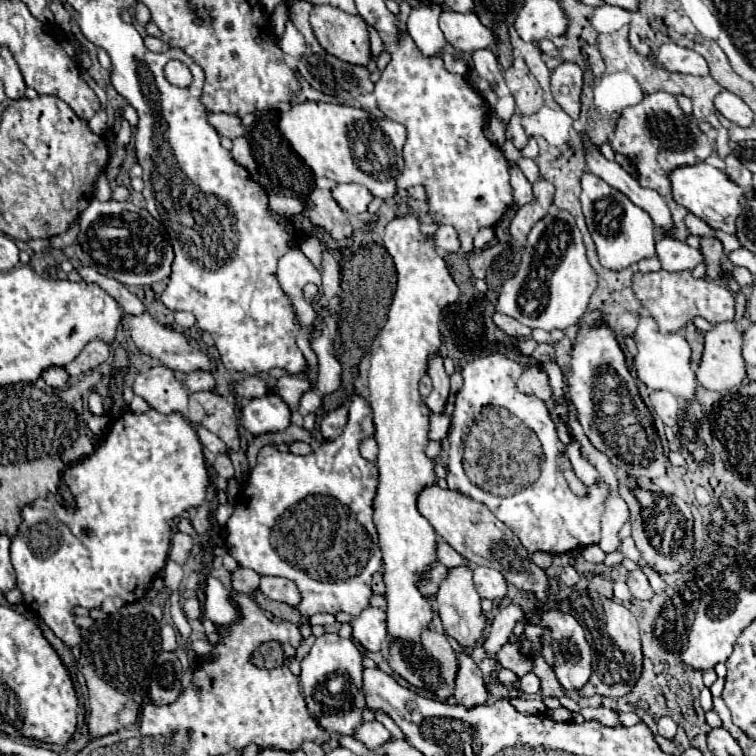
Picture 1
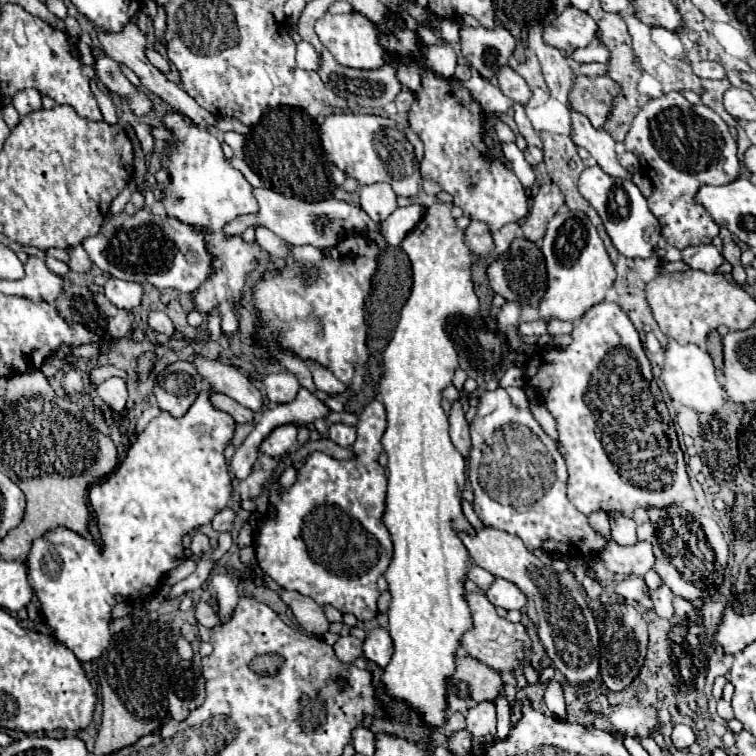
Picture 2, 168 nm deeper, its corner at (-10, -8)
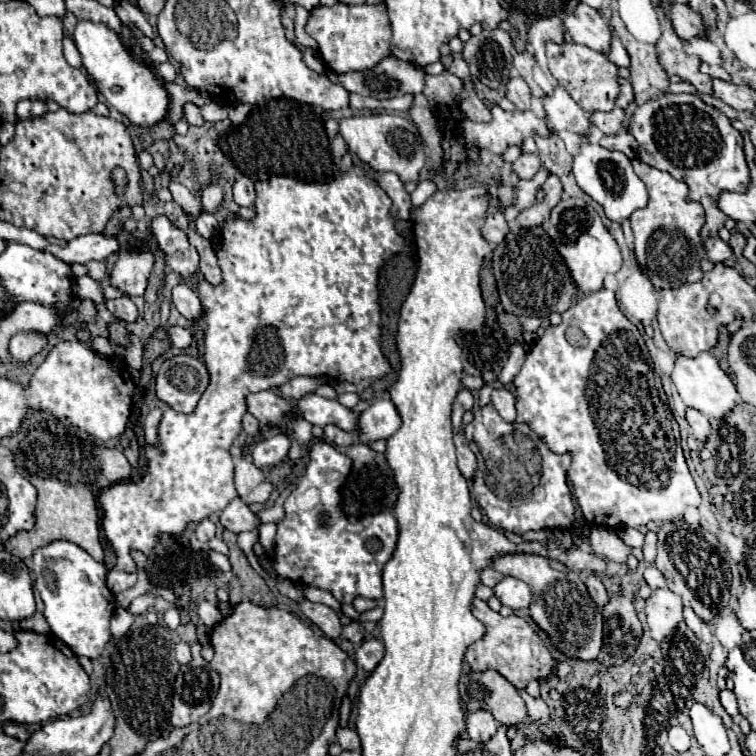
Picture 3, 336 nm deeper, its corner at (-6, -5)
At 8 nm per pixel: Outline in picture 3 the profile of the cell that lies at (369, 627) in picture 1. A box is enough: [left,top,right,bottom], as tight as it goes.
[356,637,386,673]

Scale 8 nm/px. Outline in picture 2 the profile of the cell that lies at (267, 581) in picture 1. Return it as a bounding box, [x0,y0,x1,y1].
[280,590,330,636]

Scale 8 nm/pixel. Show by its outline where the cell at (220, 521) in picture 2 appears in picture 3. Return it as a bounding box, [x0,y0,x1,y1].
[218,497,258,535]

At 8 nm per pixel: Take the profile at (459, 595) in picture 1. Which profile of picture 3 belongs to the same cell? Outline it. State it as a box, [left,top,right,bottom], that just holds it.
[466,599,552,689]

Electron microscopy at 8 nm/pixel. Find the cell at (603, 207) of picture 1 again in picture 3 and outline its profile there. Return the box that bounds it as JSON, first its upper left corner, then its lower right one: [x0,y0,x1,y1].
[574,141,648,223]

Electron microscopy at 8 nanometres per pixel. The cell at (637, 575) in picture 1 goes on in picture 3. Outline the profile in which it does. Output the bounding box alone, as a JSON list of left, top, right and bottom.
[646,589,682,641]

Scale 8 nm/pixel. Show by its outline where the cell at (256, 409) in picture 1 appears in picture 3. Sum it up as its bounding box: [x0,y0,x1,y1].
[252,433,290,469]

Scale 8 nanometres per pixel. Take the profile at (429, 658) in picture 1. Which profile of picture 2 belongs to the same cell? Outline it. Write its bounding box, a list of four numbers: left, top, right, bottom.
[446,656,504,714]

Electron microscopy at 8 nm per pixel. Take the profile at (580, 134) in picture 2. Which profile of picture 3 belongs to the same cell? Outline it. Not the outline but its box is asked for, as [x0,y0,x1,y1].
[542,87,590,137]

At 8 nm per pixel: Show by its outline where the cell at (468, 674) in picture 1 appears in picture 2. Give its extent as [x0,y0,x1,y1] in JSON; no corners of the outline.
[466,702,496,740]

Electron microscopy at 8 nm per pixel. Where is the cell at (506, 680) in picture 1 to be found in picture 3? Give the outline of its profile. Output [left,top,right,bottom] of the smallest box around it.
[520,689,550,723]

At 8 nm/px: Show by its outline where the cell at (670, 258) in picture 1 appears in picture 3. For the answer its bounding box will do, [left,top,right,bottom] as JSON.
[704,237,732,263]

